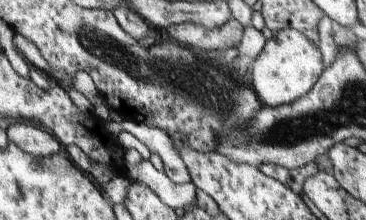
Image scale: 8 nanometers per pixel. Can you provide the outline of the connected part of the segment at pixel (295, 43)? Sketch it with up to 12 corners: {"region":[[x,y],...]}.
{"region":[[295,28],[267,40],[247,83],[263,106],[291,104],[323,72]]}

